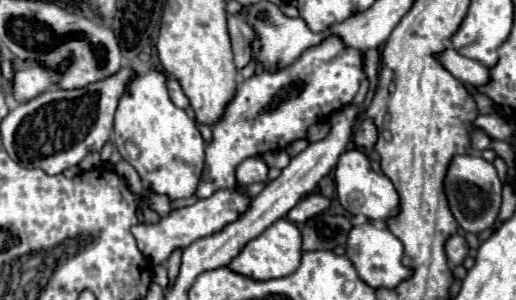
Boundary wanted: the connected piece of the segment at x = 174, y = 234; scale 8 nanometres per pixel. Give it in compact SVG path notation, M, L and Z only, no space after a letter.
M220 189L212 197L200 199L190 207L174 209L168 217L162 217L156 225L150 225L150 223L136 225L136 227L132 227L132 233L138 241L140 251L150 259L150 263L160 265L168 259L168 255L176 247L184 249L202 237L210 237L210 235L224 231L224 227L238 221L250 209L250 203L252 203L252 197L244 189Z

